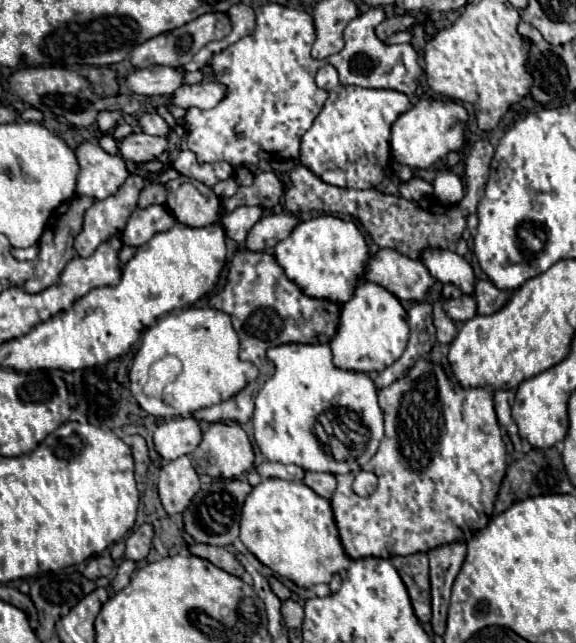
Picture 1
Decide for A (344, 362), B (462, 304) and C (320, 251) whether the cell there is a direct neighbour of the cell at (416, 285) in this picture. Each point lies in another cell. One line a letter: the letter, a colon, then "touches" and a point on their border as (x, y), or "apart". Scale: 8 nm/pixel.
A: touches (386, 289)
B: apart
C: touches (365, 268)

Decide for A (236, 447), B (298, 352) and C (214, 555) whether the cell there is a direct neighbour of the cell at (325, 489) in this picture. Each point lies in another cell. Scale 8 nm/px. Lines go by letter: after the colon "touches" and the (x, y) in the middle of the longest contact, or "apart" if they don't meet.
A: apart
B: touches (319, 471)
C: apart

